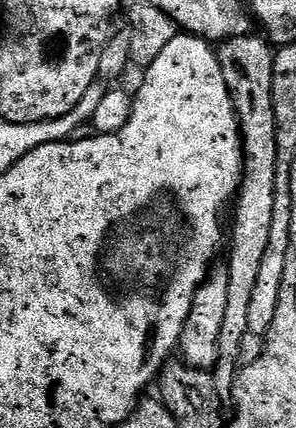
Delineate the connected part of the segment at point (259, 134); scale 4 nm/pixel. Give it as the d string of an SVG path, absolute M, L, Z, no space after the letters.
M242 32L234 38L226 38L216 47L219 66L223 68L223 78L227 80L227 88L237 110L241 144L245 151L245 173L241 175L241 189L237 191L235 199L237 216L233 224L233 248L227 263L227 313L223 320L223 332L219 336L219 360L211 371L217 396L222 400L232 399L233 396L241 360L239 344L243 344L243 336L250 333L247 323L251 300L254 299L259 267L263 265L263 256L267 256L267 244L271 244L271 216L275 216L275 172L279 164L273 99L275 50L268 38L257 34Z

